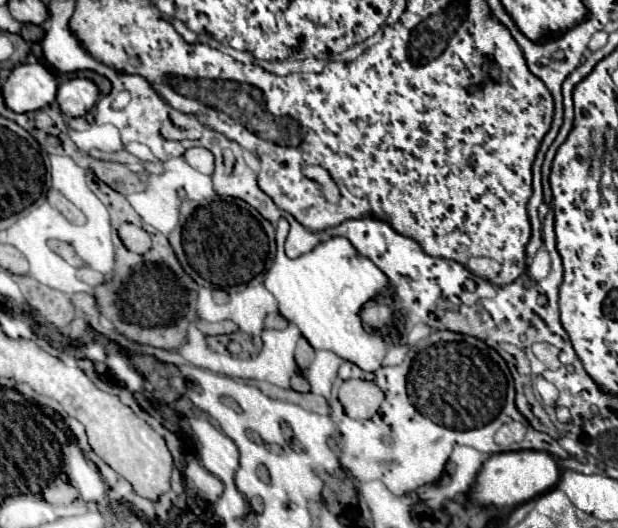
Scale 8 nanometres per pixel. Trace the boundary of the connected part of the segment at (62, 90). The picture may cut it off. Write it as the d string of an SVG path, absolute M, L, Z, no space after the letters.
M70 79L58 87L56 103L60 105L62 113L70 117L84 117L94 105L100 95L100 89L90 79Z

